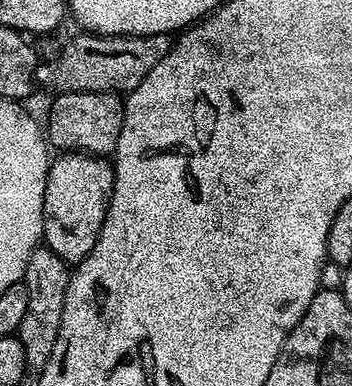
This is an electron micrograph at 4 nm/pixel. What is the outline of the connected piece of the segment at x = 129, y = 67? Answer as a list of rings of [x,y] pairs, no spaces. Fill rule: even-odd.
[[[89,32],[79,33],[79,38],[74,38],[58,54],[54,66],[39,65],[36,78],[39,83],[55,82],[62,92],[88,92],[89,90],[109,90],[111,92],[129,92],[134,90],[164,60],[166,53],[172,45],[171,35],[168,34],[146,34],[143,38],[135,34],[91,34]]]

